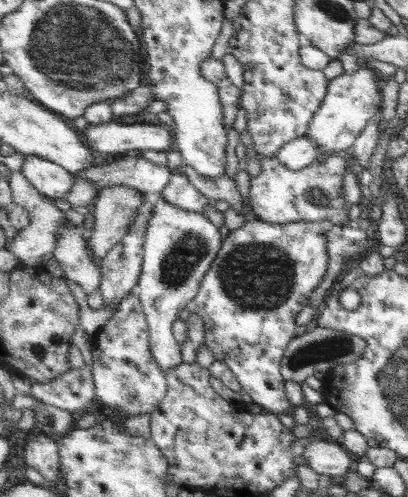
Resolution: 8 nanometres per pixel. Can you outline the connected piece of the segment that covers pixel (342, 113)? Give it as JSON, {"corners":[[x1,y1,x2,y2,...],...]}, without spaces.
{"corners":[[360,63,360,69,331,80,329,93,319,113,313,119,308,136,320,145,325,156,331,154,350,155,358,137,368,128,373,119,382,116,386,78,379,71]]}

